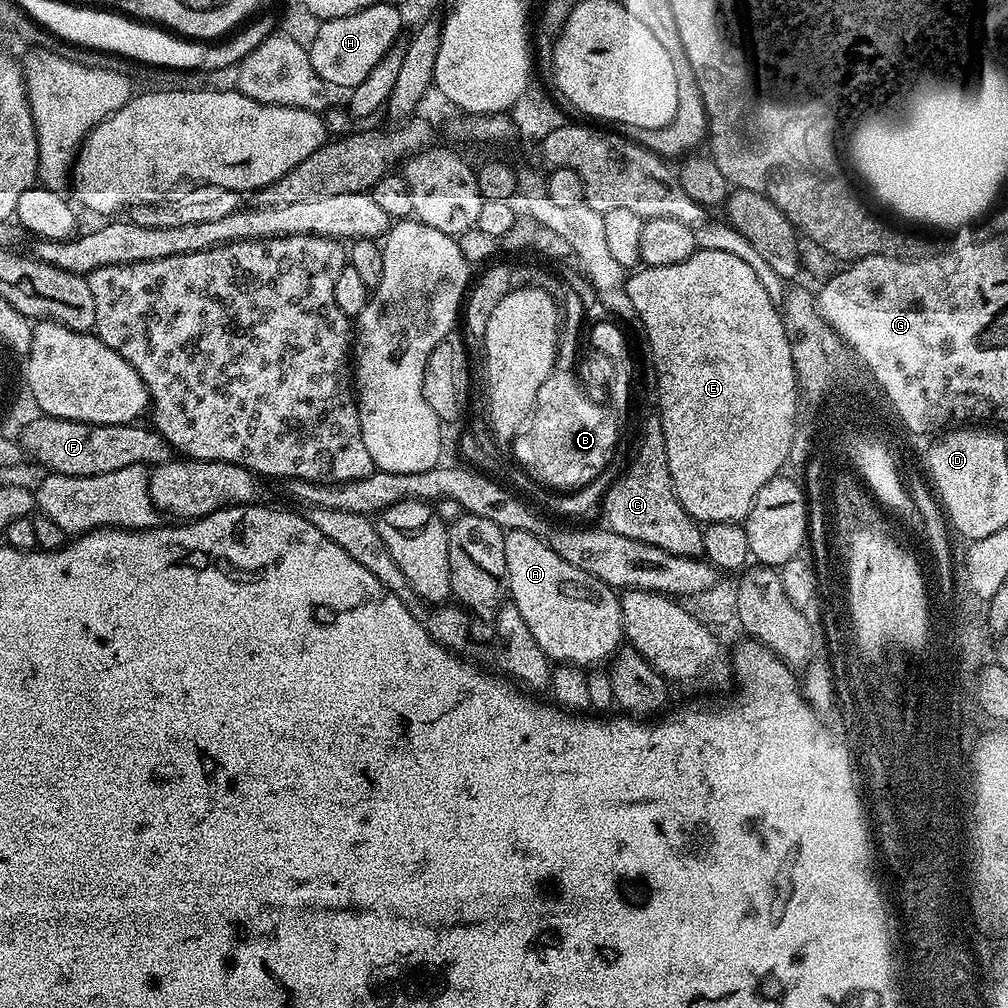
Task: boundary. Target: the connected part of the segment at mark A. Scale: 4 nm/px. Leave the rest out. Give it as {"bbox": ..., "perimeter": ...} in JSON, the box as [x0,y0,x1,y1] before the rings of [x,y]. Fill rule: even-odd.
{"bbox":[504,532,624,670],"perimeter":[[[508,532],[504,541],[511,603],[518,606],[518,614],[522,614],[526,626],[530,626],[530,634],[534,634],[534,642],[538,642],[540,649],[548,655],[549,661],[559,662],[561,665],[576,665],[583,670],[603,665],[600,663],[604,659],[605,663],[621,647],[624,634],[617,589],[578,570],[578,566],[570,566],[566,558],[559,556],[539,536],[529,532]]]}

